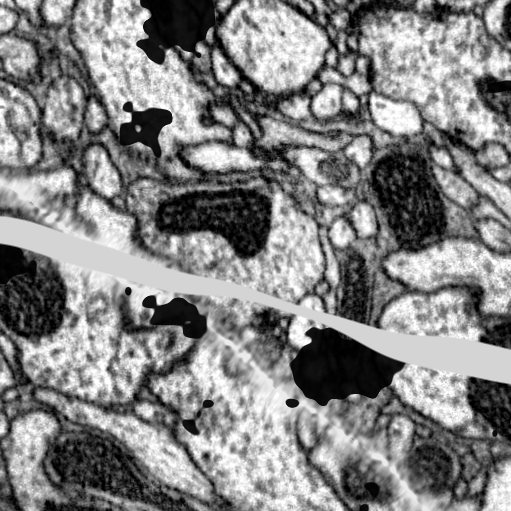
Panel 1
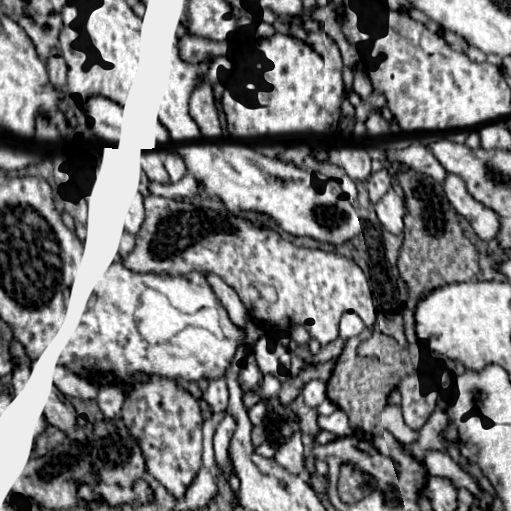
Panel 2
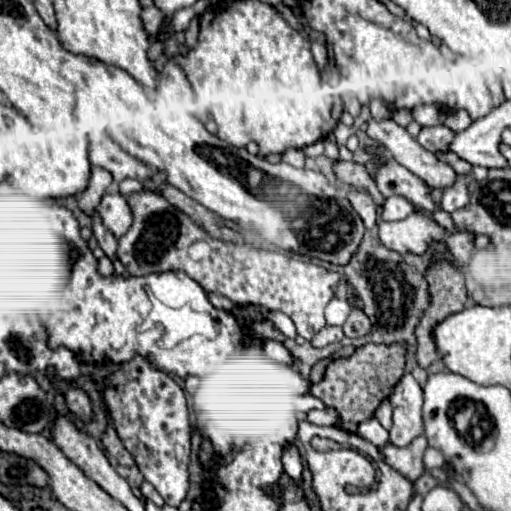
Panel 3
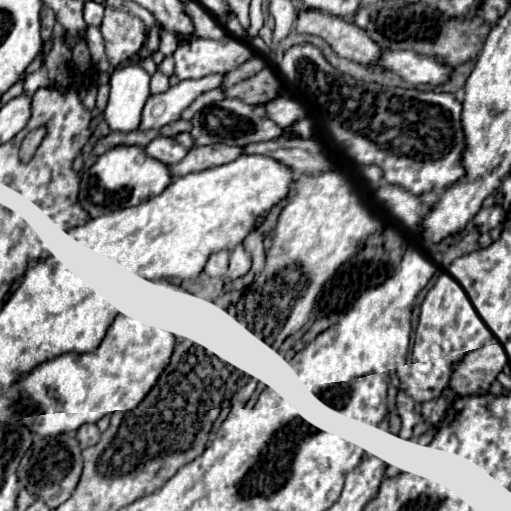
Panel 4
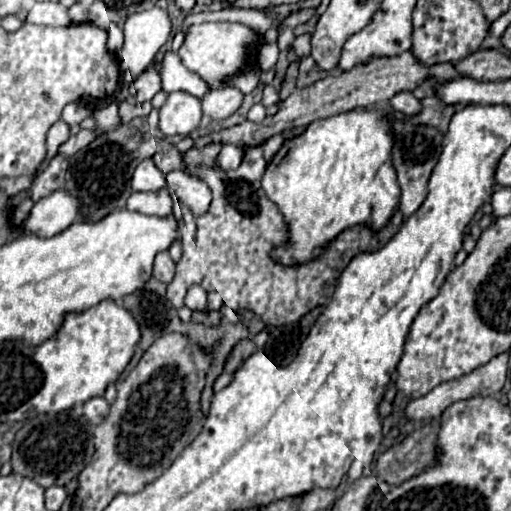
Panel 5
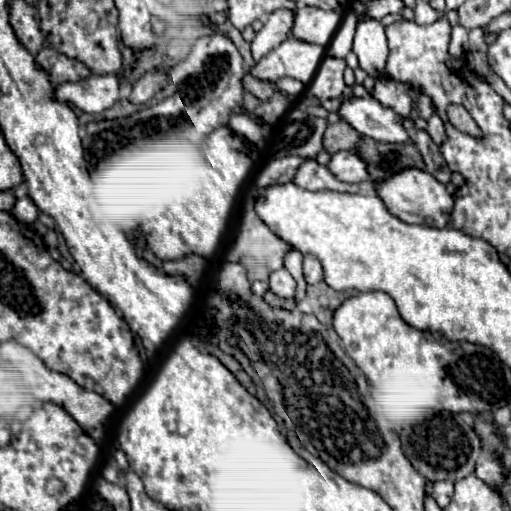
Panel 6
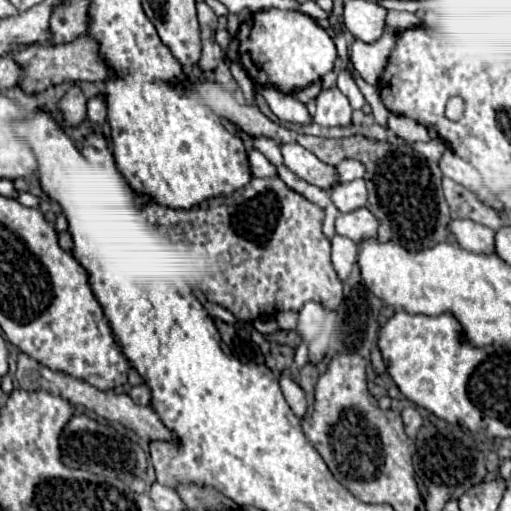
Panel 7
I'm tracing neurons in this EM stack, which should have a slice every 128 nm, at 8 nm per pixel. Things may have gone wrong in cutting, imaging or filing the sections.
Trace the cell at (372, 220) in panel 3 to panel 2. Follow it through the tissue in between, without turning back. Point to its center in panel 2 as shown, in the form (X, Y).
(356, 162)

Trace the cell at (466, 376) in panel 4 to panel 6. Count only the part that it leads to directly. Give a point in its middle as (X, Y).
(88, 407)

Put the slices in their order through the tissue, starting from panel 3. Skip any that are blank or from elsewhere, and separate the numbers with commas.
3, 2, 1, 7, 5, 6, 4

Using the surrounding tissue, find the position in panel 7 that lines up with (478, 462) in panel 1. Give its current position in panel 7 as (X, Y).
(486, 457)

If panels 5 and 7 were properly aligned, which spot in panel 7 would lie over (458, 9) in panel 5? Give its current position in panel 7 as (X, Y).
(58, 0)

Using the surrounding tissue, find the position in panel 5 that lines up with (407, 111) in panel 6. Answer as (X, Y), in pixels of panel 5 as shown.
(82, 115)

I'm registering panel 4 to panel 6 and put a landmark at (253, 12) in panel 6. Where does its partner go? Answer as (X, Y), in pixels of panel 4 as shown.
(268, 14)

